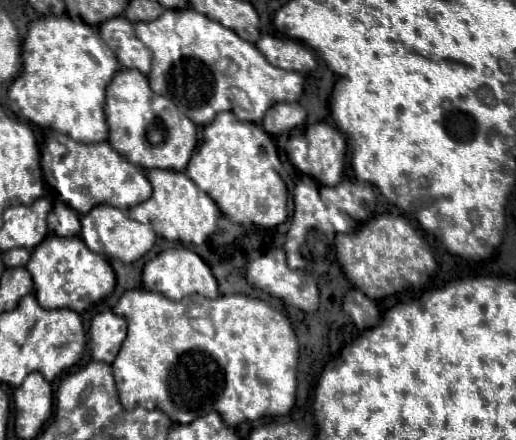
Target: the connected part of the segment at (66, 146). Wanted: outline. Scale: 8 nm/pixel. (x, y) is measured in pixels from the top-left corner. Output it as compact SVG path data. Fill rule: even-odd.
M49 130L45 147L41 149L41 168L45 182L57 192L61 202L77 214L87 214L95 204L111 204L127 210L151 198L151 184L145 170L119 156L109 142L81 144L65 134Z

